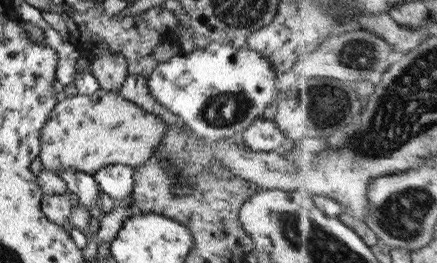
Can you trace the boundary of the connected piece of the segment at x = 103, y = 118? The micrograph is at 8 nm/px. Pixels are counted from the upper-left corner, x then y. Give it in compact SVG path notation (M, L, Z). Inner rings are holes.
M119 93L106 95L77 95L56 103L50 119L41 132L41 151L39 154L43 169L58 173L59 171L84 172L93 175L98 169L110 165L138 167L152 158L154 150L162 145L168 126L160 117L144 111L138 105L127 101Z

